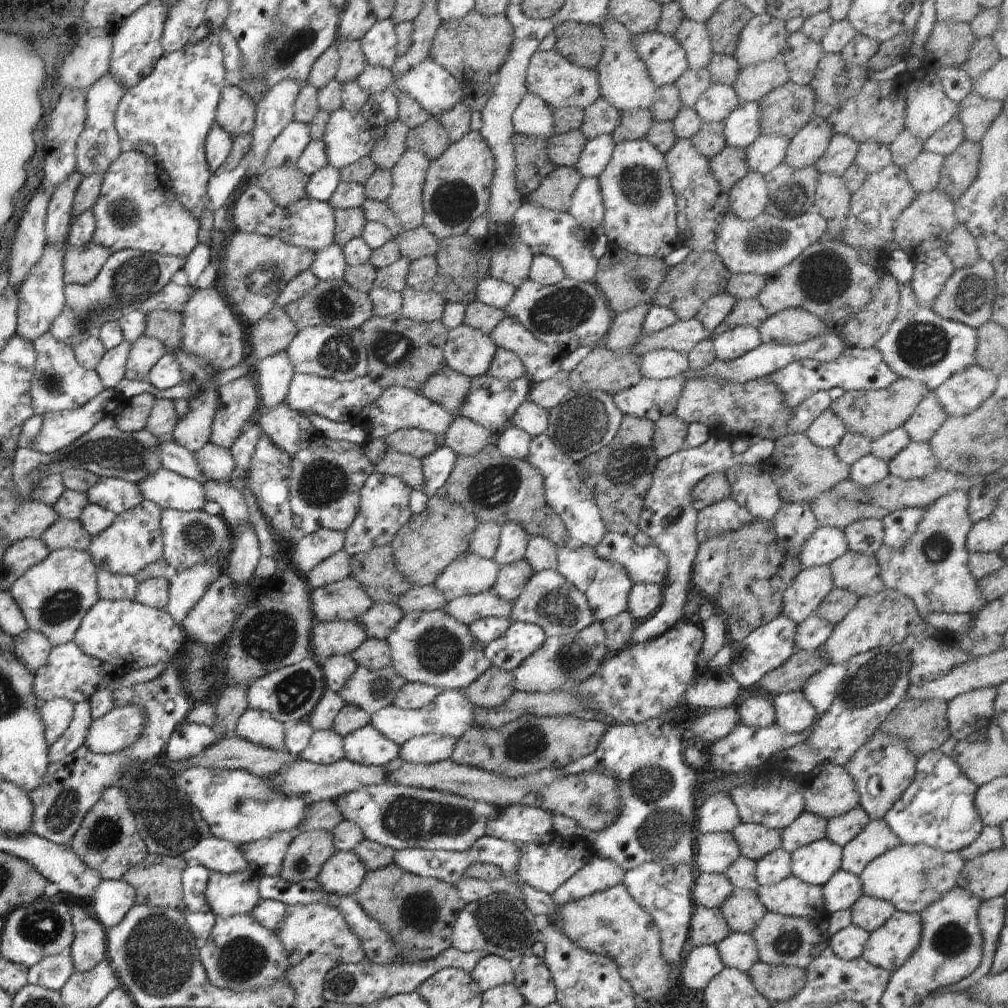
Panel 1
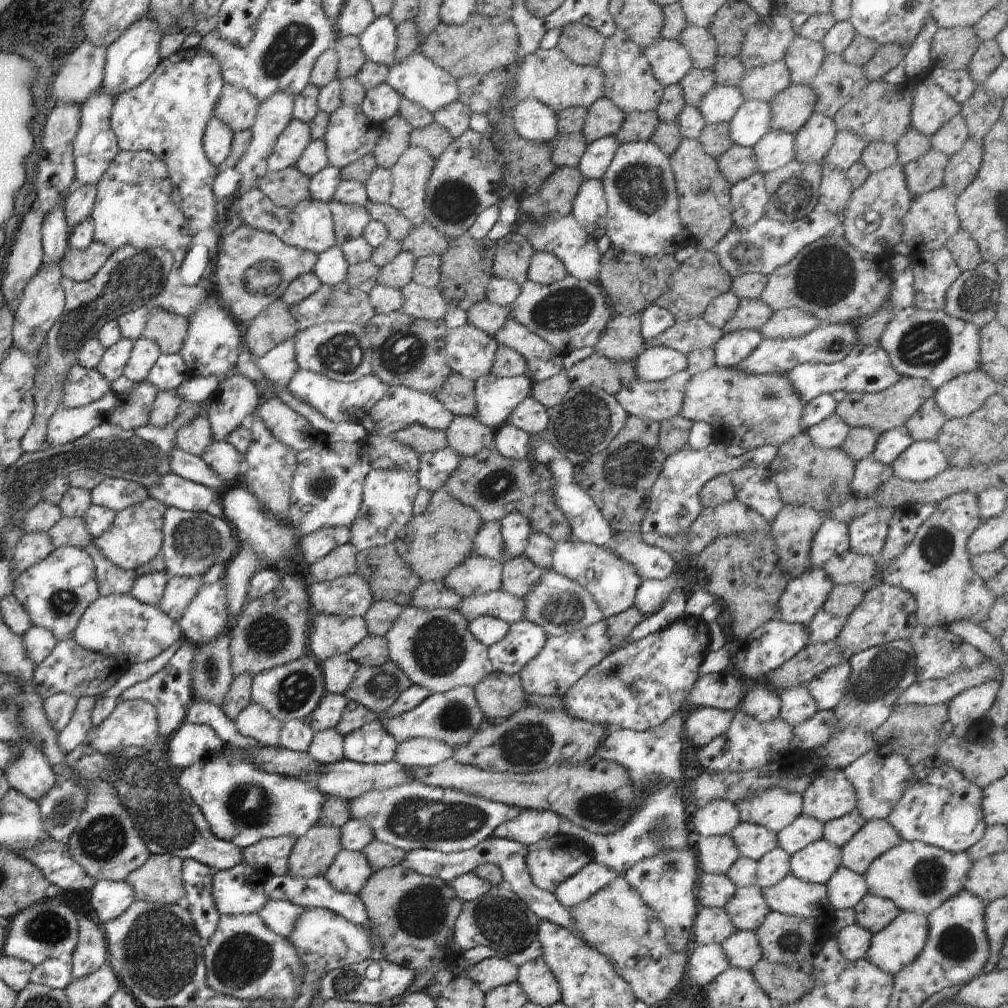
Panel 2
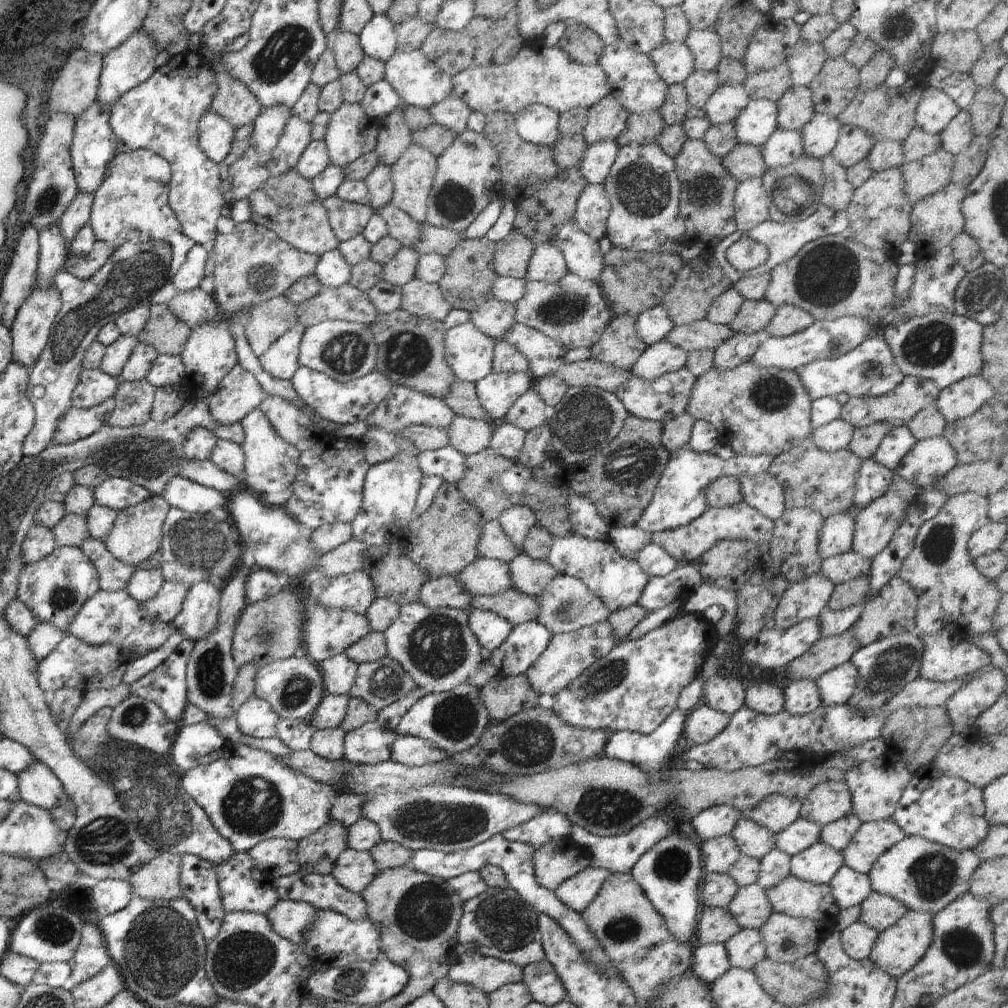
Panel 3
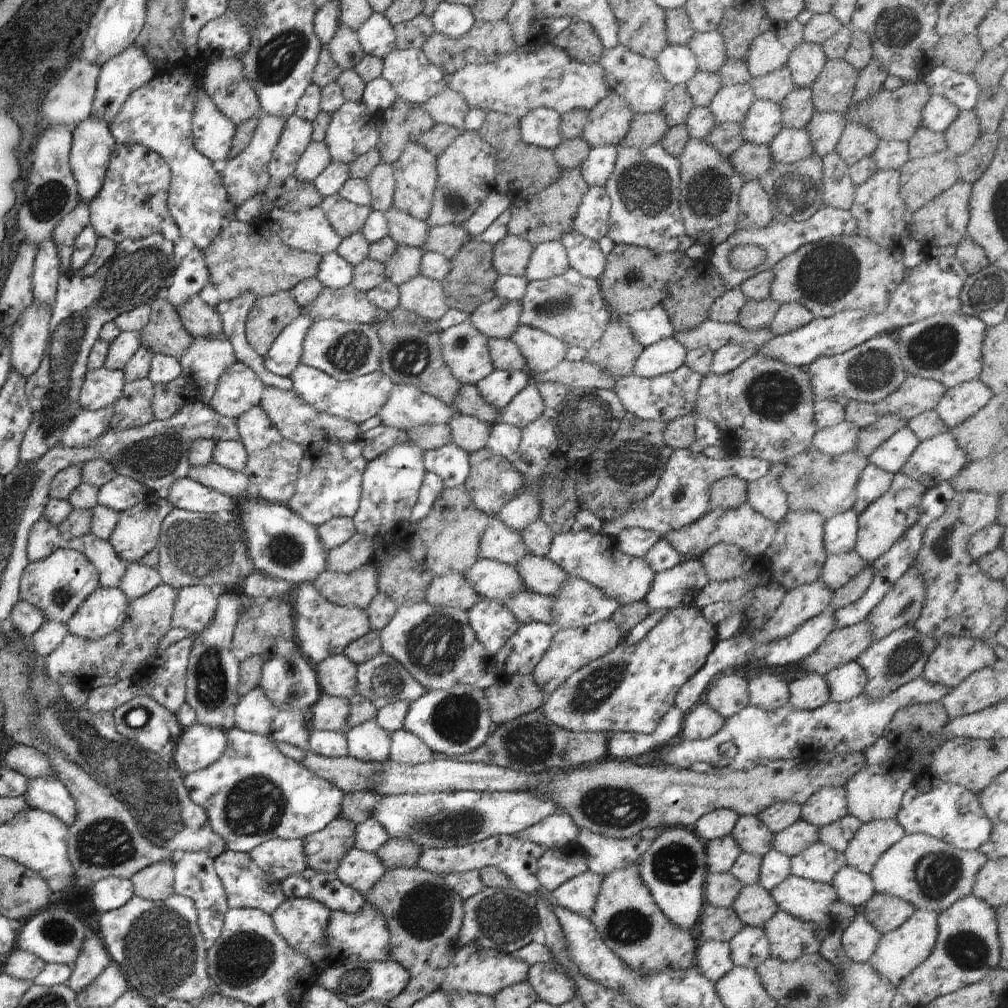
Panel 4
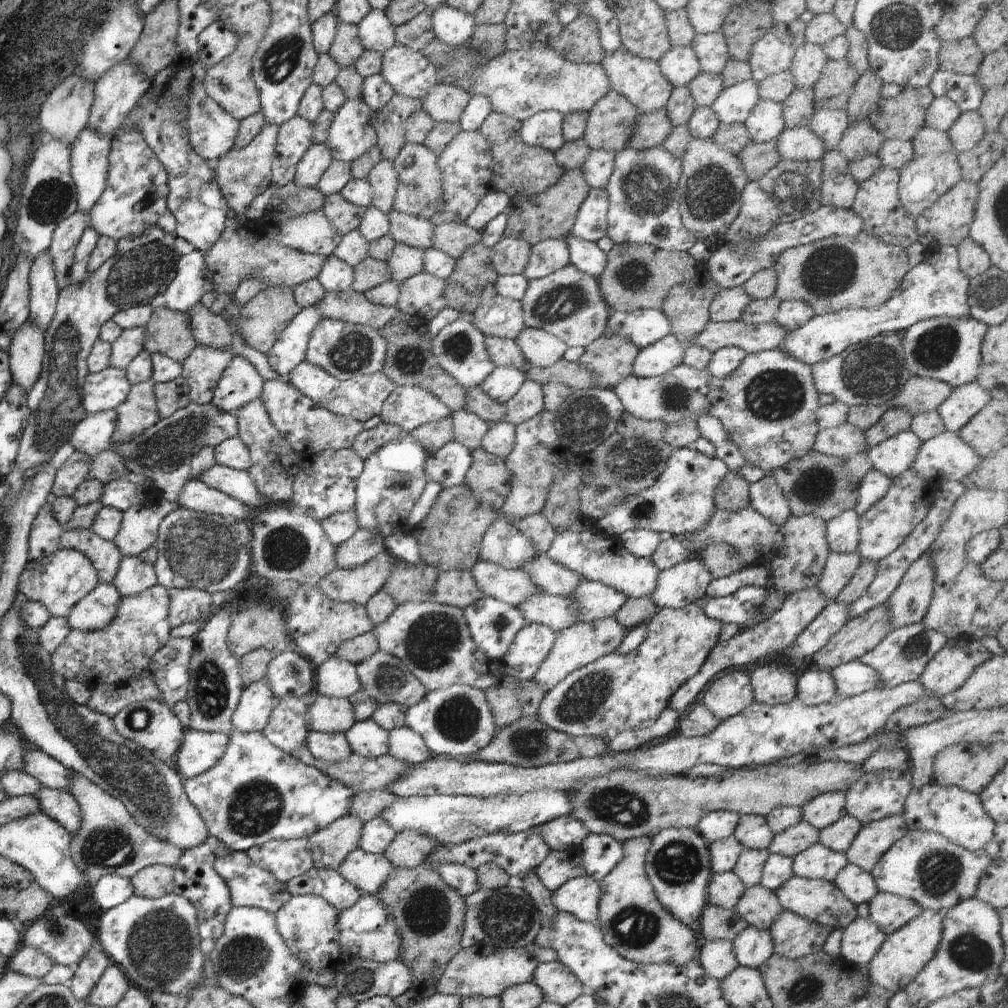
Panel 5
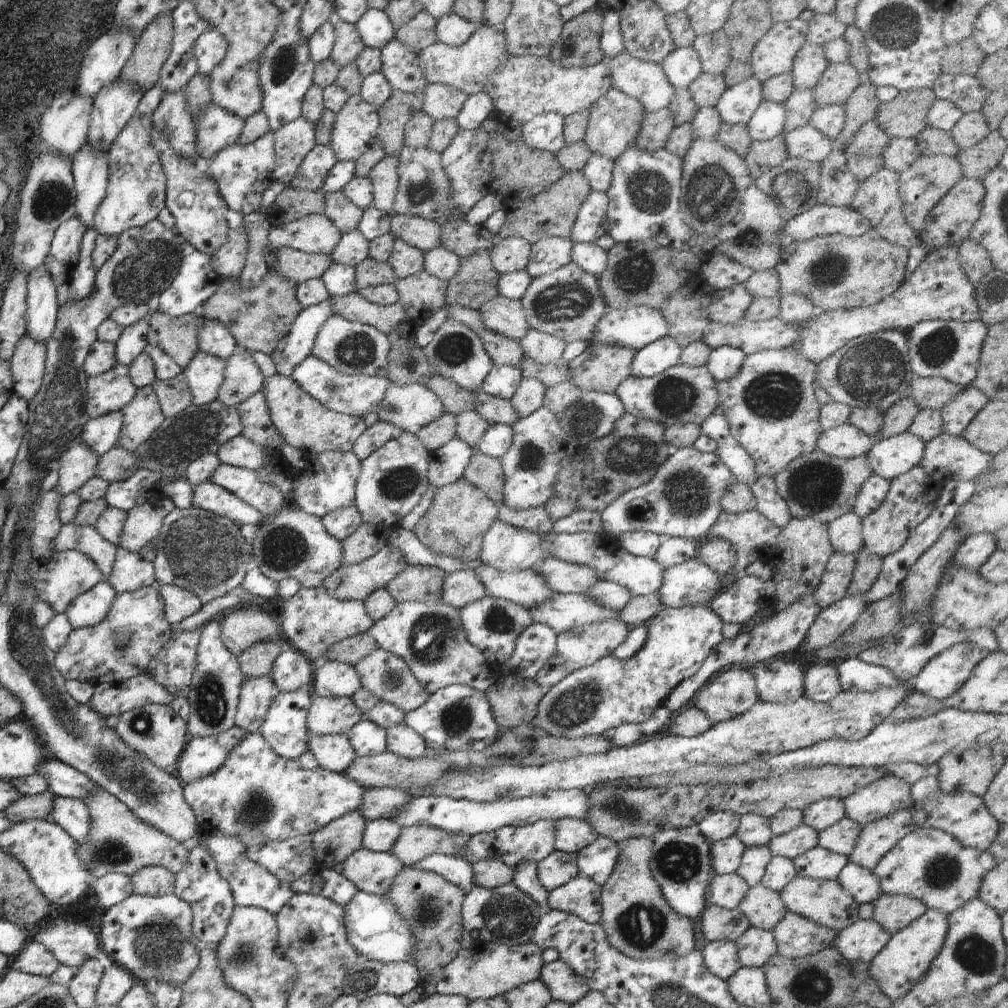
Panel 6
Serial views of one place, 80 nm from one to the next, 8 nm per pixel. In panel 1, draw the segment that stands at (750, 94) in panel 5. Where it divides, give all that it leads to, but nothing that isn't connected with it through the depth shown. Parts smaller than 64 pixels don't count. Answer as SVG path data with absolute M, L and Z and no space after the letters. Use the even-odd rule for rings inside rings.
M712 83L693 109L704 123L717 123L723 121L738 104L740 98L732 86Z

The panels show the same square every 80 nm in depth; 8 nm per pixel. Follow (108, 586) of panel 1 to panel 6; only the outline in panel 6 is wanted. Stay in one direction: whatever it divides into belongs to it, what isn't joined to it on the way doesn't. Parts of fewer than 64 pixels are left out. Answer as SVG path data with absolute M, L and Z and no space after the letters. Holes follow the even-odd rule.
M75 523L62 524L53 544L55 551L82 552L96 563L104 580L110 576L118 546L104 540L94 527L77 526Z

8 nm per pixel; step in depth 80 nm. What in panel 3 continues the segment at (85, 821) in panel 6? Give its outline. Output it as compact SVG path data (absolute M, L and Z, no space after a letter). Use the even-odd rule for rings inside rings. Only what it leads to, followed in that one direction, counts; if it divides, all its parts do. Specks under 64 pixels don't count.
M38 759L16 776L19 786L18 798L44 810L56 808L68 797L56 775Z

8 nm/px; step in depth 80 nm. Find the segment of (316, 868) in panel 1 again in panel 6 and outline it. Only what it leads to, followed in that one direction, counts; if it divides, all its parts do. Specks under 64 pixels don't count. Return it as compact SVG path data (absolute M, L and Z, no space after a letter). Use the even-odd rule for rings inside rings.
M356 809L312 834L311 846L316 864L328 867L340 865L353 852L362 848L366 823L363 814Z

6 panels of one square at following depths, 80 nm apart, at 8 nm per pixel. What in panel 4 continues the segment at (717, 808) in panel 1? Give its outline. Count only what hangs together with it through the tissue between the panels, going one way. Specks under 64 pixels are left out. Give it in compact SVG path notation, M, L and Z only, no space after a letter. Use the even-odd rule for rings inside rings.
M716 809L701 816L692 830L704 841L721 839L731 834L739 814L732 809Z

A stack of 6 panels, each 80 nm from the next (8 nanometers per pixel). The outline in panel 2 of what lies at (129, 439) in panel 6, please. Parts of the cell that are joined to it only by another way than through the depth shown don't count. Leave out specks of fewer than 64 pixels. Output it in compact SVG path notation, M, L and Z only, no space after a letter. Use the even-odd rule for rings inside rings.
M144 380L130 392L118 394L116 408L109 414L106 422L118 425L125 431L148 425L152 403L159 391Z

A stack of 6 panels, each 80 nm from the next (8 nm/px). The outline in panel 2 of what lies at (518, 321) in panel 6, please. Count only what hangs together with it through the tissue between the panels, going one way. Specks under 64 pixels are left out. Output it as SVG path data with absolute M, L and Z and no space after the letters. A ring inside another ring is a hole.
M488 300L473 304L467 310L468 323L494 337L496 332L506 324L509 319L509 307L503 307Z

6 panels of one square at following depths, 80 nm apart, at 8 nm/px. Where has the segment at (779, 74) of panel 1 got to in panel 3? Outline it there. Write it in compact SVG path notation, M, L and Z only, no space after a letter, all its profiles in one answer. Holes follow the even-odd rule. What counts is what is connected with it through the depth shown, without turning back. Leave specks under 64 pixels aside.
M786 62L770 70L747 73L742 83L750 99L766 99L775 103L793 85Z

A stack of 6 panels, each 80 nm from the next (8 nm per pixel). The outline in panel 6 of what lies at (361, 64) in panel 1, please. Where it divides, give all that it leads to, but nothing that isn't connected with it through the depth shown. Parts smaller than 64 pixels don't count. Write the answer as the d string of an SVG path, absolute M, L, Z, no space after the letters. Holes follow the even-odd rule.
M341 20L336 22L333 27L336 31L336 40L329 57L339 67L354 63L365 47L356 25Z

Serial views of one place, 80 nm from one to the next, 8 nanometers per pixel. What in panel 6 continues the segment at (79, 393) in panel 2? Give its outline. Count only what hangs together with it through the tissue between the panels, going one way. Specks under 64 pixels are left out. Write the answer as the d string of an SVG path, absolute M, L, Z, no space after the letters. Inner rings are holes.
M114 365L105 373L87 378L85 408L89 419L123 409L136 394L127 366Z

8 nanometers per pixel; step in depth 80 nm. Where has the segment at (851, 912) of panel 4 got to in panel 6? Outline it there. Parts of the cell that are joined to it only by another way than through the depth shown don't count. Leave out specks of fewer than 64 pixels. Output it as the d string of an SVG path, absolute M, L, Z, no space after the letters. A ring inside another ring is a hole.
M796 876L779 893L788 911L795 912L816 924L831 928L833 931L839 932L859 919L857 915L859 904L845 888L838 884L837 880L809 879Z

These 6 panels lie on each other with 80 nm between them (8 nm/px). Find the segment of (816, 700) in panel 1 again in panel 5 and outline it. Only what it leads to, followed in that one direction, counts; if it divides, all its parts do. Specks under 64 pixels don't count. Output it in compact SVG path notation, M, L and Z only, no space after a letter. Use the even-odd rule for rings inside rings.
M860 659L838 665L831 671L836 685L836 692L843 697L853 697L879 686L879 674Z

